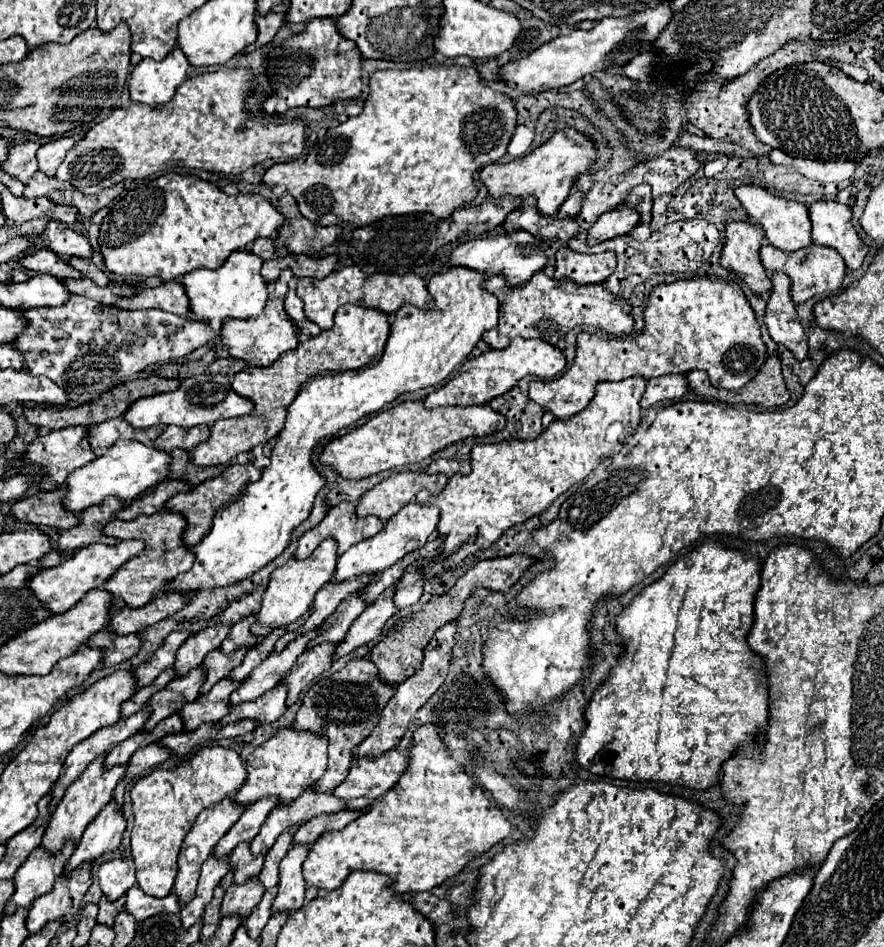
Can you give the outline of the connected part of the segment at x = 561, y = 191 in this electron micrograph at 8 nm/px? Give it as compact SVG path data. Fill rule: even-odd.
M565 128L565 130L557 130L551 136L551 140L543 142L539 148L535 148L527 156L507 164L489 164L481 170L479 176L493 198L499 198L505 194L521 196L521 198L535 196L539 212L543 216L553 216L557 214L557 208L567 200L575 180L581 174L589 172L595 162L597 162L595 142L587 134L575 128Z

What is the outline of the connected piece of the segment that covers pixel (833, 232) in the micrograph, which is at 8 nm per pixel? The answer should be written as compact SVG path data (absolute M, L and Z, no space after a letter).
M815 202L809 206L813 242L835 248L849 270L857 270L867 256L867 246L851 226L851 208L839 202Z

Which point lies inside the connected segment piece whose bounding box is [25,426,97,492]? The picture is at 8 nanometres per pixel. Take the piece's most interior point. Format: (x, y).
(59, 451)

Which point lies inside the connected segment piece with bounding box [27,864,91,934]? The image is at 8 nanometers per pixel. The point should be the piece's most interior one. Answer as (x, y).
(63, 902)

